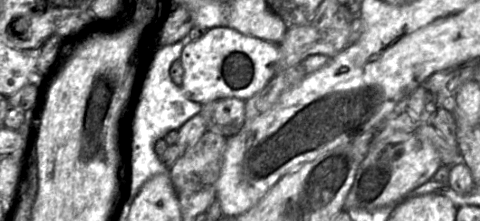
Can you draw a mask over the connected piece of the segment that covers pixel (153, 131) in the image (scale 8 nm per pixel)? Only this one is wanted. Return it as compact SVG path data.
M183 40L172 45L160 47L156 52L146 76L140 101L132 124L131 163L132 181L127 203L131 204L143 184L152 176L166 174L170 170L158 158L154 150L155 142L164 138L171 130L179 130L181 126L196 114L200 113L201 105L187 99L181 86L177 86L170 77L170 68L174 61L181 57L183 48L188 43Z

